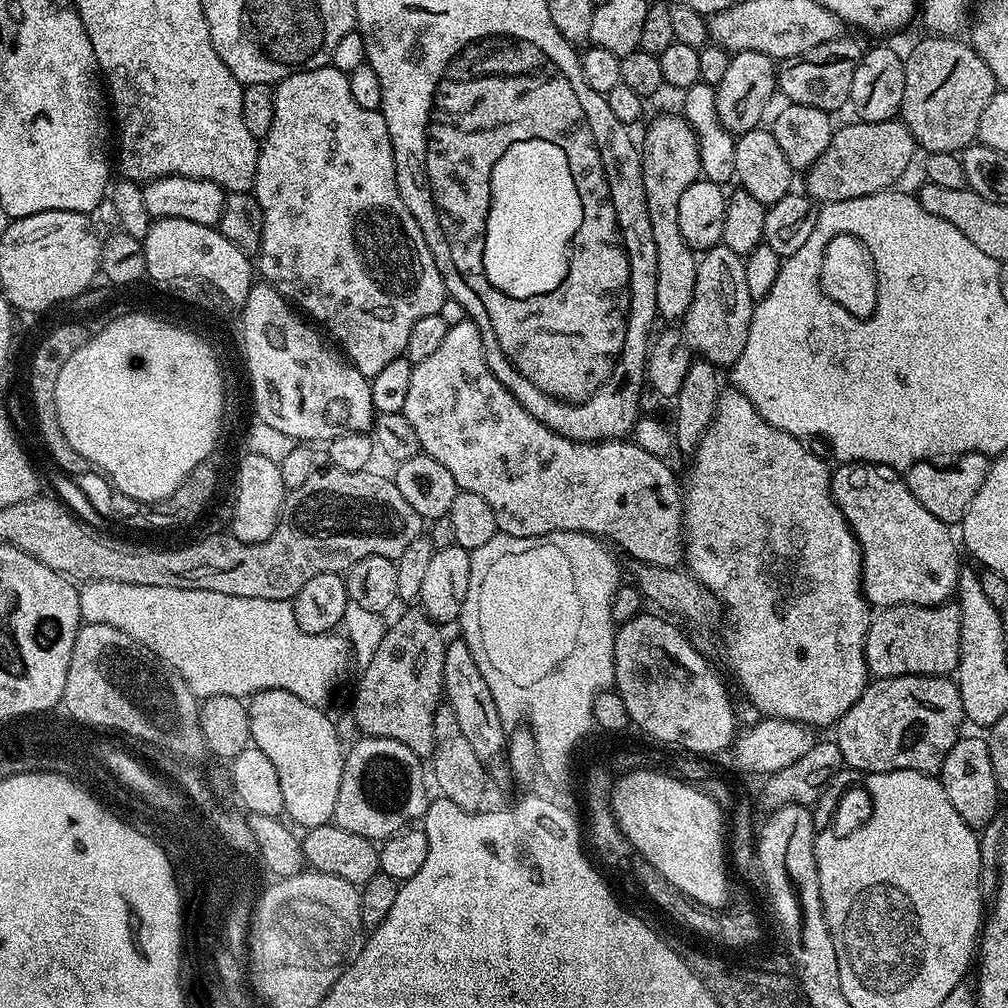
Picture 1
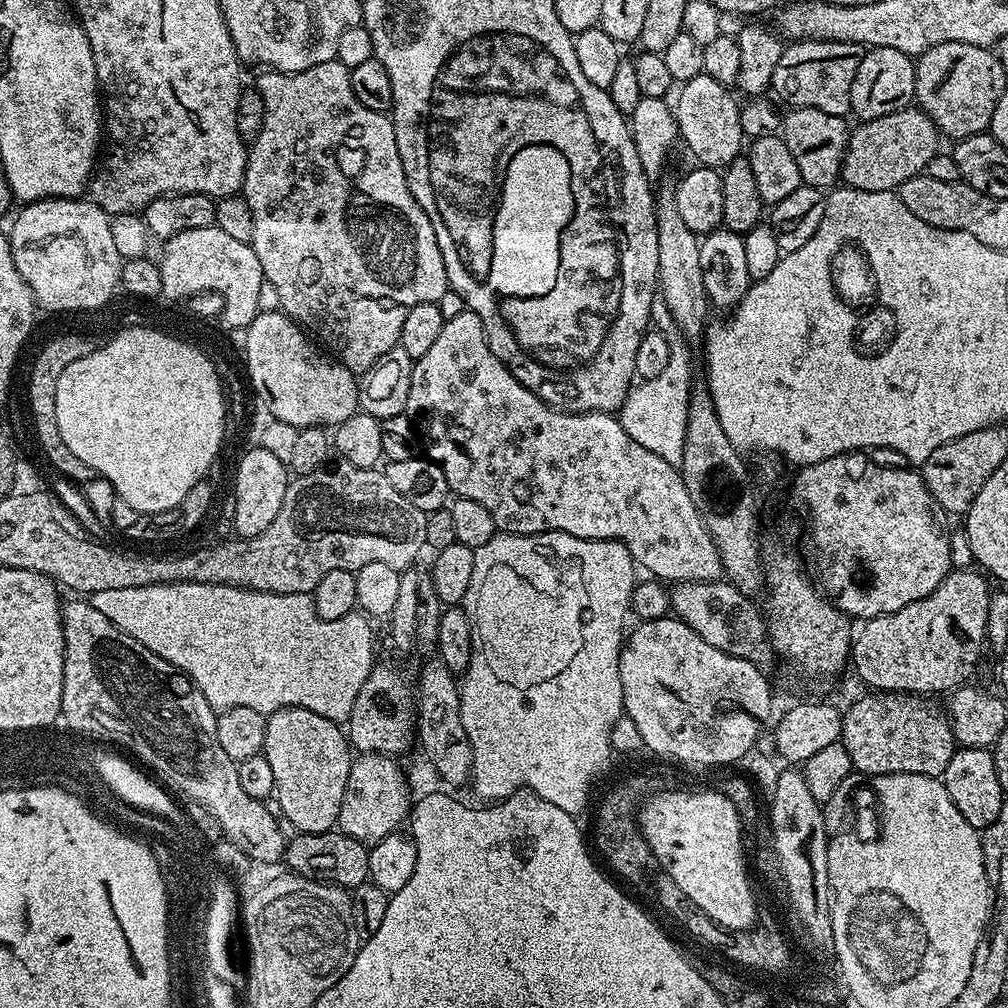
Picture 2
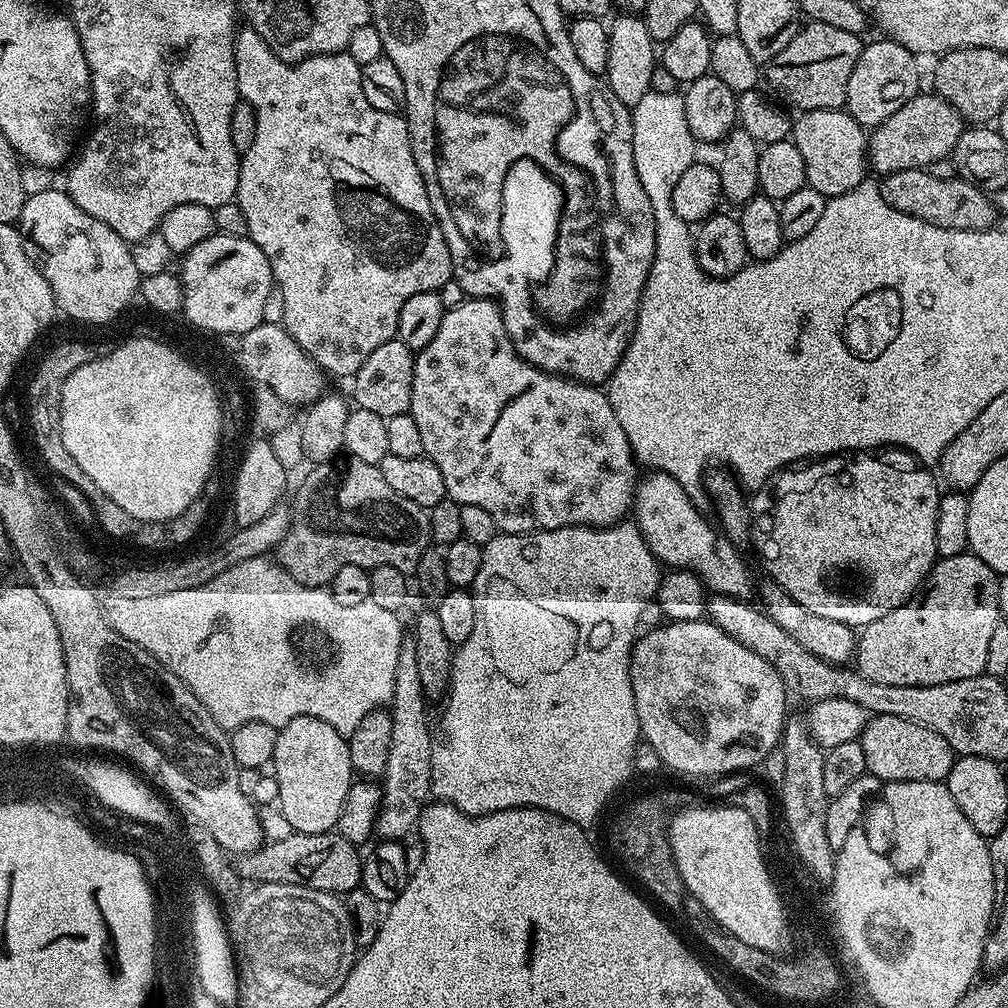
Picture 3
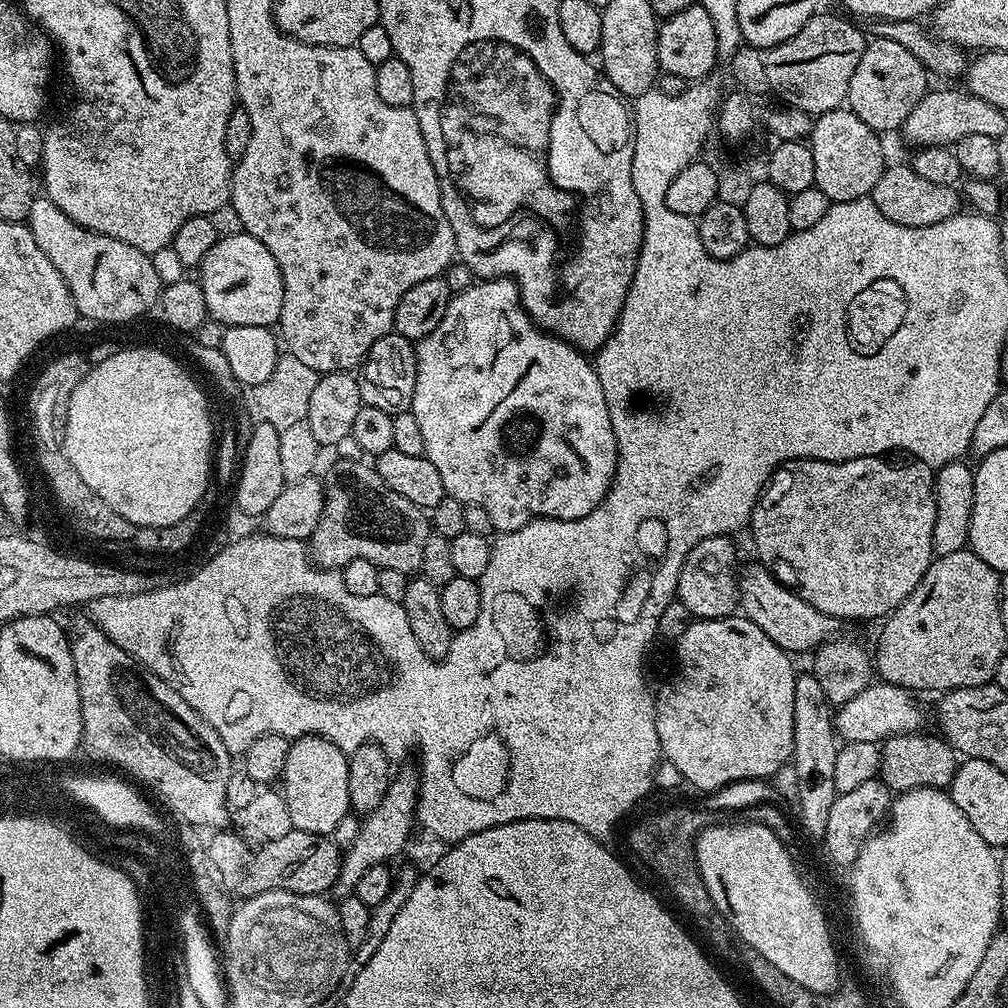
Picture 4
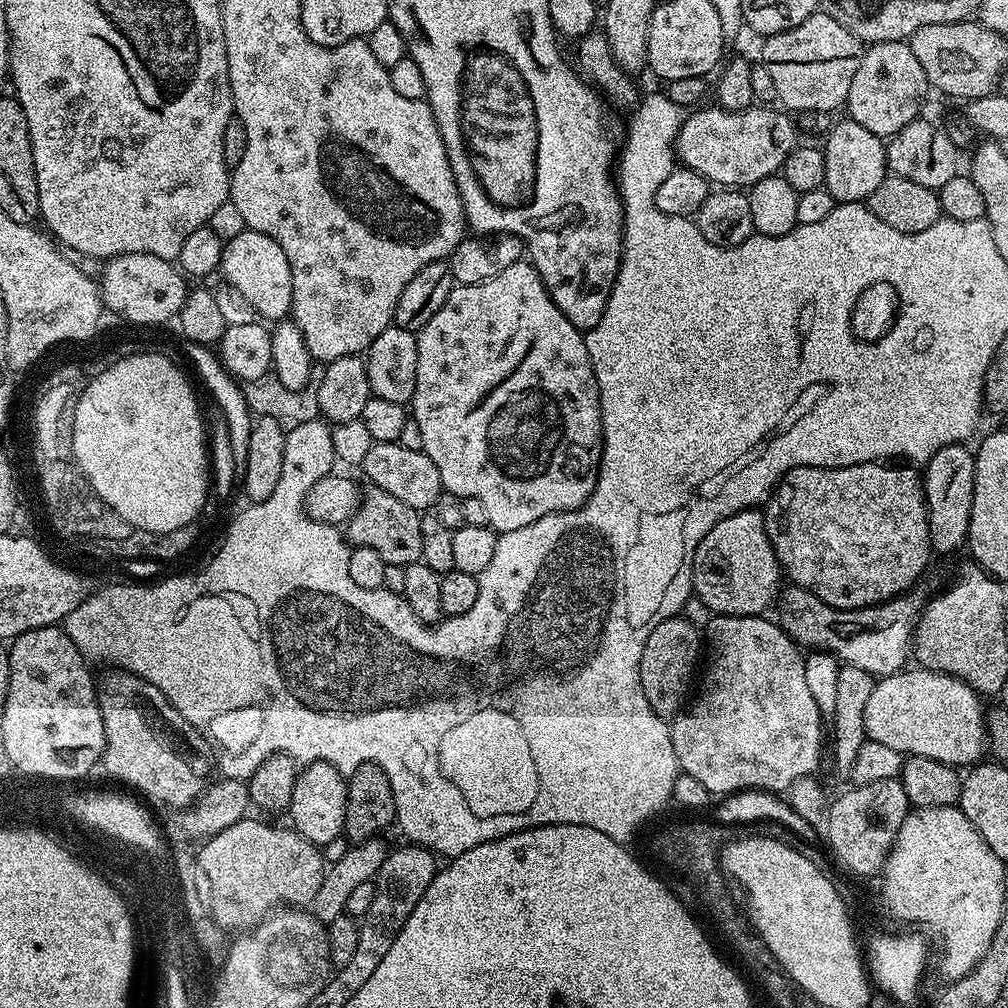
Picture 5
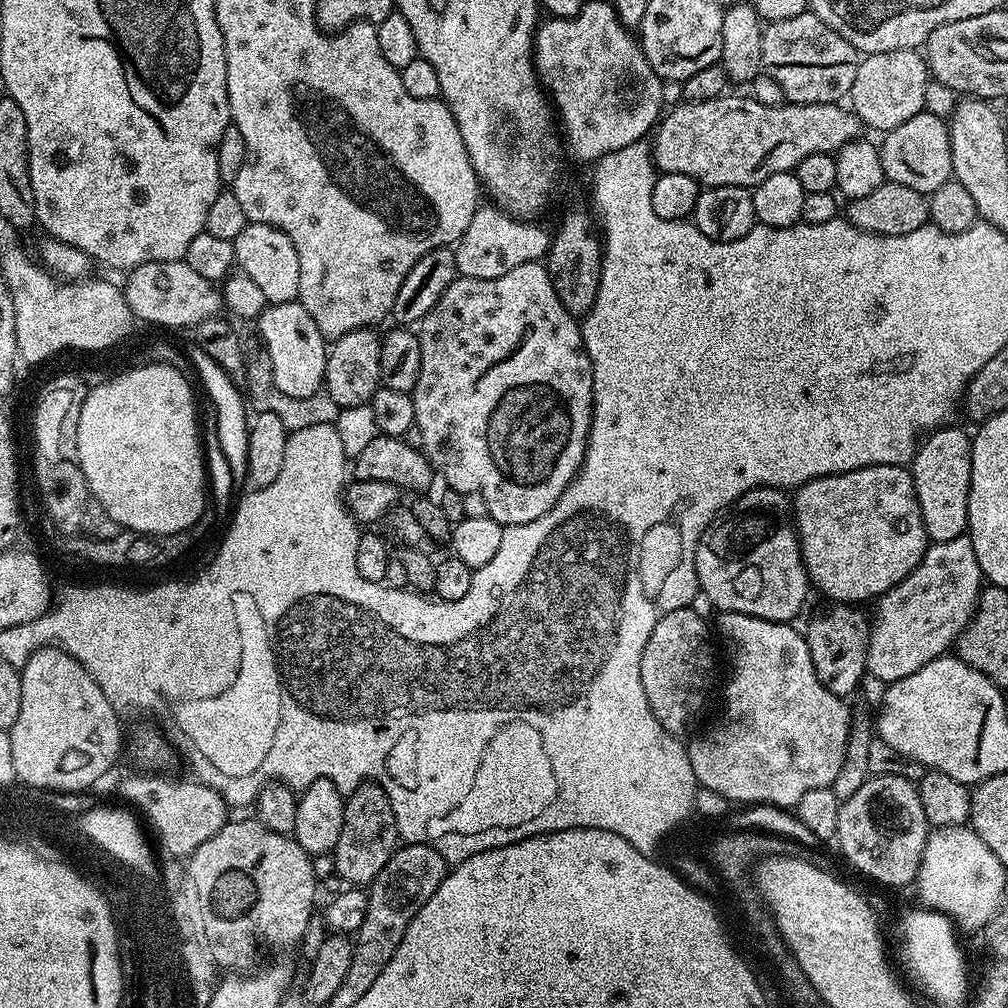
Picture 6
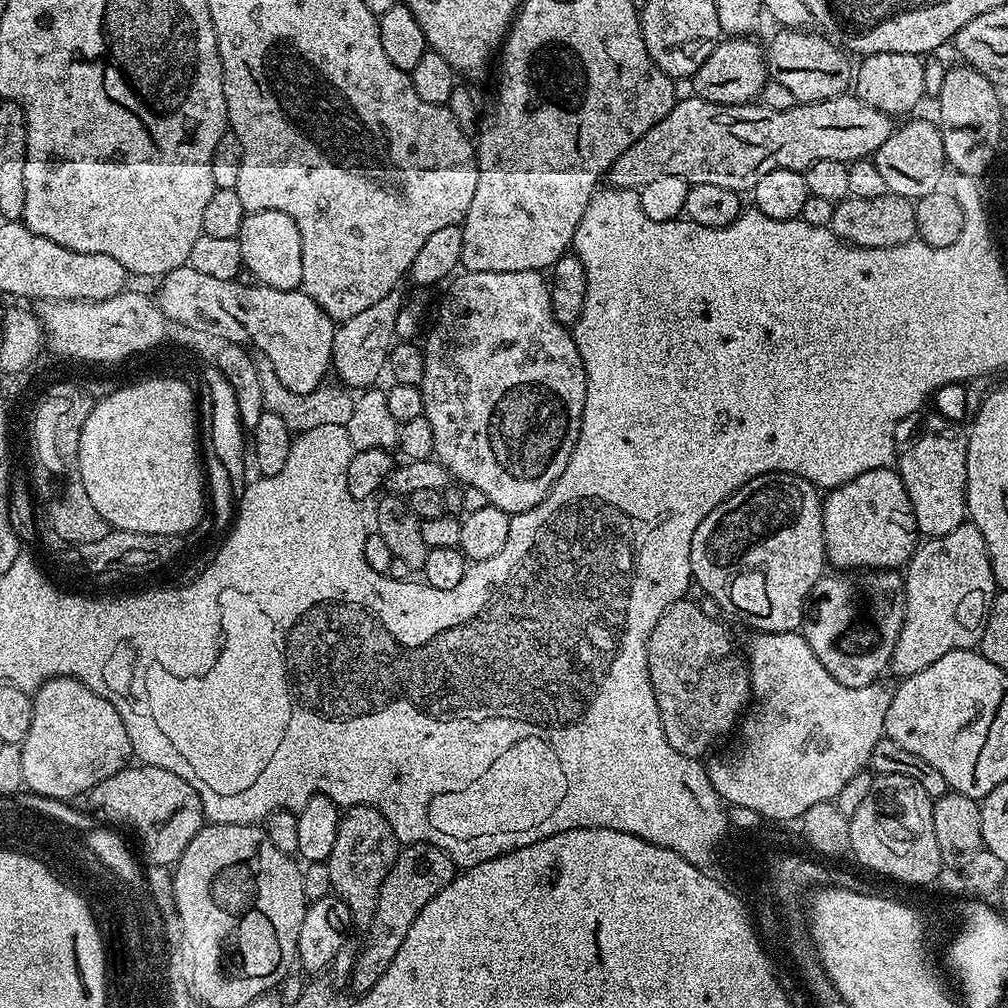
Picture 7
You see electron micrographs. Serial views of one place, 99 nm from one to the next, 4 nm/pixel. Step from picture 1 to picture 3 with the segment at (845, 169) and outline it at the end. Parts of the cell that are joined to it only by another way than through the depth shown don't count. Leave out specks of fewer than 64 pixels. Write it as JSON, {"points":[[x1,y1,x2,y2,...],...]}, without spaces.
{"points":[[918,94,902,106,902,110,890,114,886,122,871,129,868,138,868,163,871,171,880,172,881,177,894,174,898,170,915,168,931,169,934,162,947,160,953,155,955,144,966,129,964,117,942,97]]}

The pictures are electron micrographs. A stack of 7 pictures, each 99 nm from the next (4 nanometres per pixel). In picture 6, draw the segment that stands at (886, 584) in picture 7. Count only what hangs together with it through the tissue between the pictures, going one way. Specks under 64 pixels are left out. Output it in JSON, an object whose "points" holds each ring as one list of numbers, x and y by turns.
{"points":[[837,603,829,612,814,617,808,629,802,632,822,686,826,686,830,694,841,698,848,698,859,686,860,679,866,676,870,620,867,615,864,617,864,610,860,606]]}

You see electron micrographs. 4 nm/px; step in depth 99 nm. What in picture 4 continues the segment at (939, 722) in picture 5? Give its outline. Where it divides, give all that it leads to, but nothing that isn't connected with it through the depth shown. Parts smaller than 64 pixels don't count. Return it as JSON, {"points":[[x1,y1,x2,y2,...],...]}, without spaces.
{"points":[[873,682,862,694,839,705,834,716,836,735,844,742,874,742,880,744,889,736,901,736,903,732,920,732,924,724,924,712,915,695,907,688,893,684]]}

